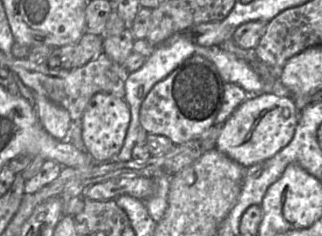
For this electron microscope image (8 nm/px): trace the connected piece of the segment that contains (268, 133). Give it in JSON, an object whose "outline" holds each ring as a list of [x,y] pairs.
{"outline":[[[289,93],[251,95],[222,124],[215,148],[245,168],[273,157],[292,140],[299,111]]]}

